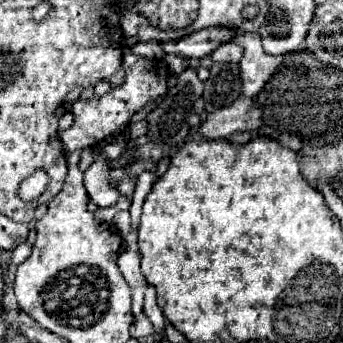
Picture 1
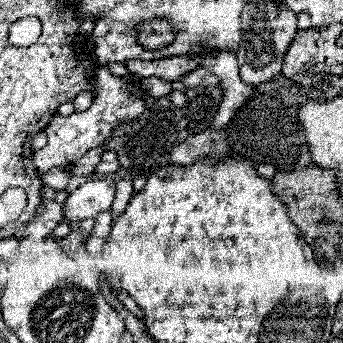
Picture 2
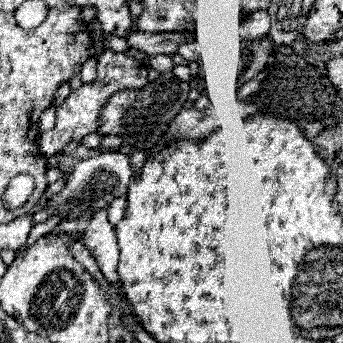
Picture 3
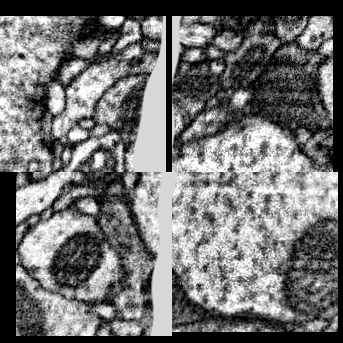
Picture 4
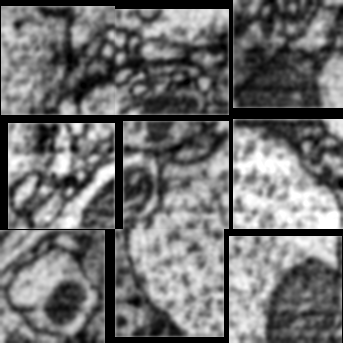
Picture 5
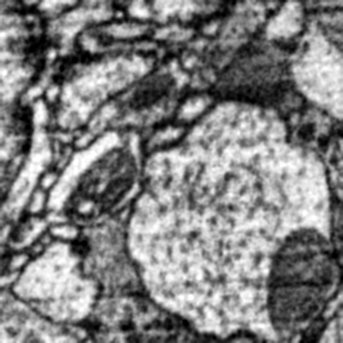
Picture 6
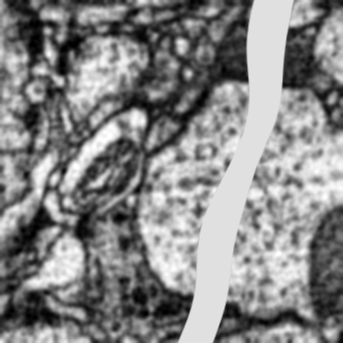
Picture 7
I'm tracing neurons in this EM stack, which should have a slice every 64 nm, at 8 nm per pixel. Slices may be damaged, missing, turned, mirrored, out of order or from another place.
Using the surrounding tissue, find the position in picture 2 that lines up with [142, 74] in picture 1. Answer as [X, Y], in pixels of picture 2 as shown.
[121, 99]

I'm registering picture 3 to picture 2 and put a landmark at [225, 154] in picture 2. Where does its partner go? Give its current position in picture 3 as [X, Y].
[263, 121]

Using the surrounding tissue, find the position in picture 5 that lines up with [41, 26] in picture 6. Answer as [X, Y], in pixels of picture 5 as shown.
[58, 37]

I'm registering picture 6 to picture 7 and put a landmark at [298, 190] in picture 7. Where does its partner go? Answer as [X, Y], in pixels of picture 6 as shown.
[261, 202]

